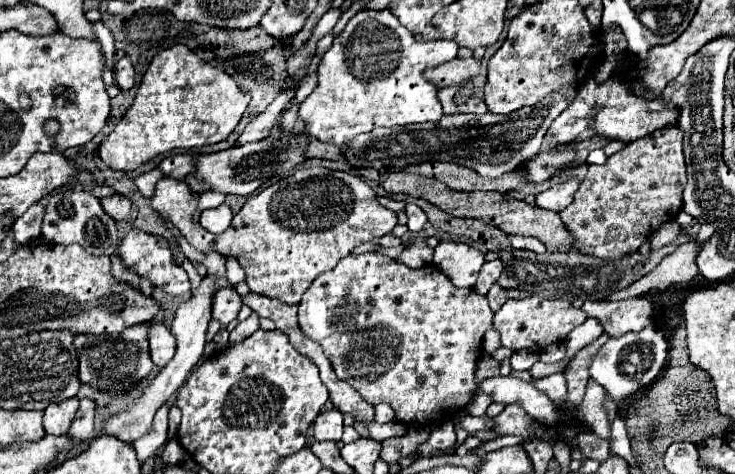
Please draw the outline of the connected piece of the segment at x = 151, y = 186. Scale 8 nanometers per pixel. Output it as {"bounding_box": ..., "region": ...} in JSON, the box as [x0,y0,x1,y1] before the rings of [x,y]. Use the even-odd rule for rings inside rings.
{"bounding_box":[135,169,165,199],"region":[[[153,169],[153,171],[145,173],[145,175],[139,175],[139,177],[135,179],[135,185],[137,185],[137,189],[141,191],[141,195],[143,195],[143,197],[151,199],[151,197],[153,197],[153,191],[155,191],[157,181],[159,181],[159,179],[163,179],[163,177],[165,177],[165,175],[161,175],[161,171]]]}

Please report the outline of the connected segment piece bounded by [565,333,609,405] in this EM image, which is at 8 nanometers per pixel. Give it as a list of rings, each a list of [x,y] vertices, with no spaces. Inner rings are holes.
[[[603,333],[599,339],[595,339],[591,345],[585,345],[573,359],[571,367],[565,371],[567,377],[567,385],[569,385],[569,393],[567,393],[567,403],[579,405],[583,401],[585,395],[585,387],[589,381],[589,361],[595,357],[595,353],[603,347],[603,343],[609,337]]]

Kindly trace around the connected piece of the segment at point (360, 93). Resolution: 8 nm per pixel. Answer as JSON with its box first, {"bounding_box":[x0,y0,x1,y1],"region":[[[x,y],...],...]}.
{"bounding_box":[299,11,459,147],"region":[[[359,11],[347,23],[347,27],[335,37],[333,47],[325,53],[319,65],[319,85],[317,89],[301,103],[299,115],[305,121],[307,131],[323,143],[335,143],[339,147],[345,141],[351,141],[359,133],[369,133],[375,127],[393,127],[393,125],[409,125],[409,123],[437,123],[443,117],[441,101],[437,97],[439,87],[423,77],[425,69],[439,67],[441,63],[453,61],[457,57],[459,45],[455,41],[417,41],[399,21],[397,17],[383,11]]]}

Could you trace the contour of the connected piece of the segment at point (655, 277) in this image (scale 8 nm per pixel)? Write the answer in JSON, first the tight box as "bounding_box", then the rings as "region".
{"bounding_box":[609,241,703,301],"region":[[[687,241],[679,245],[671,255],[667,255],[651,273],[641,277],[639,281],[631,283],[623,291],[617,291],[609,297],[609,301],[619,301],[619,299],[629,299],[629,297],[641,297],[647,291],[665,291],[675,285],[689,283],[697,273],[697,253],[701,251],[703,245],[697,241]]]}

